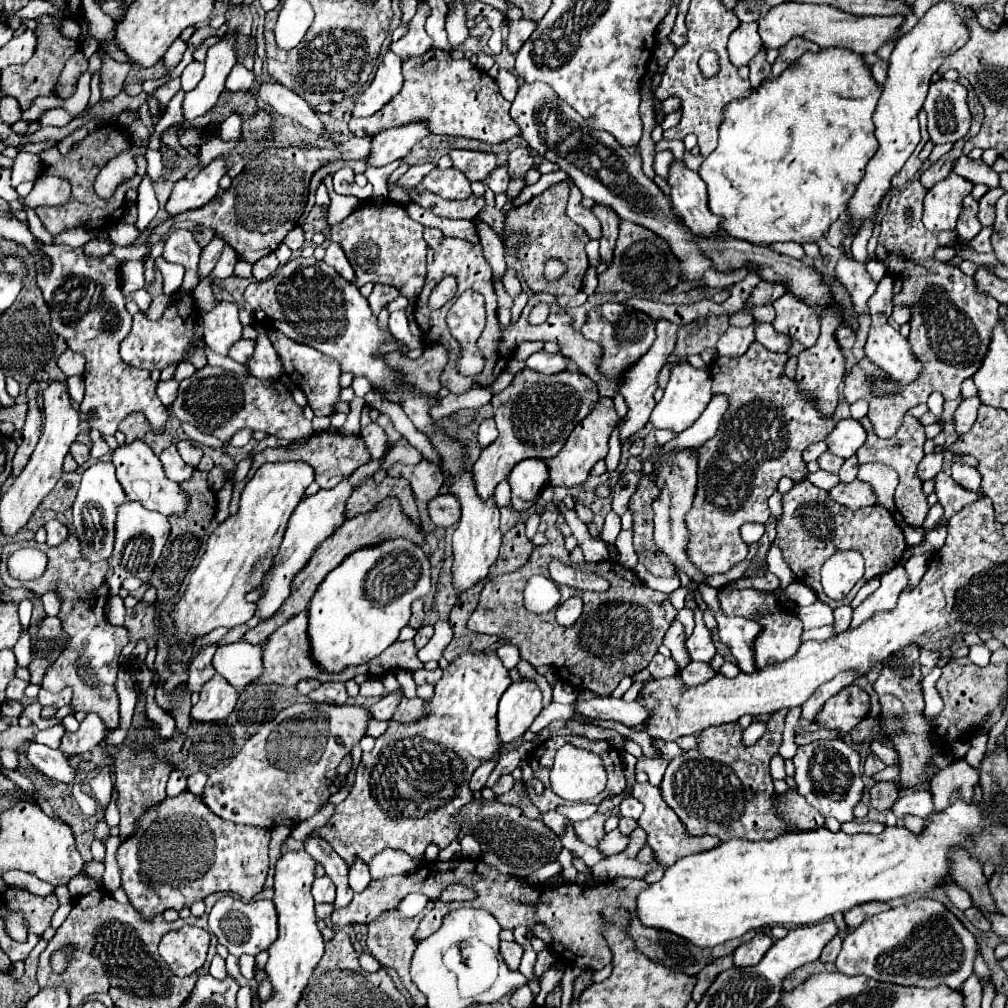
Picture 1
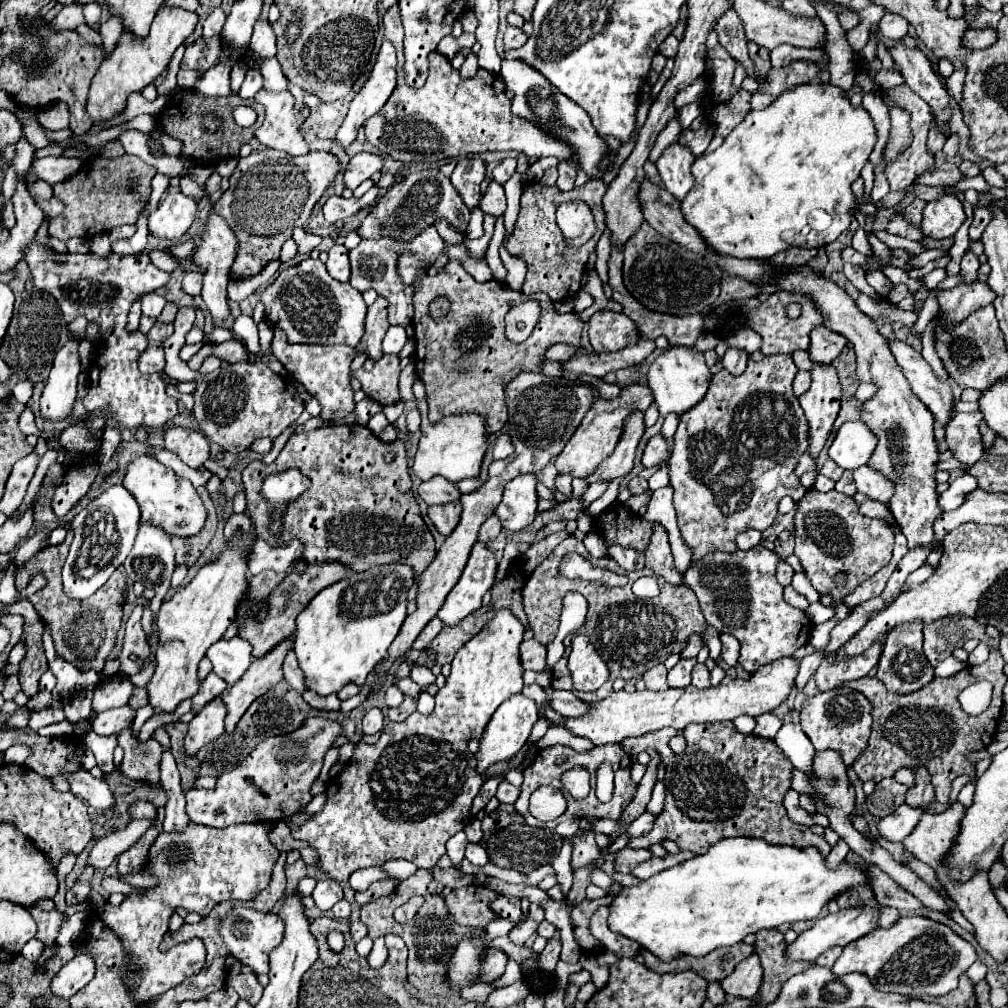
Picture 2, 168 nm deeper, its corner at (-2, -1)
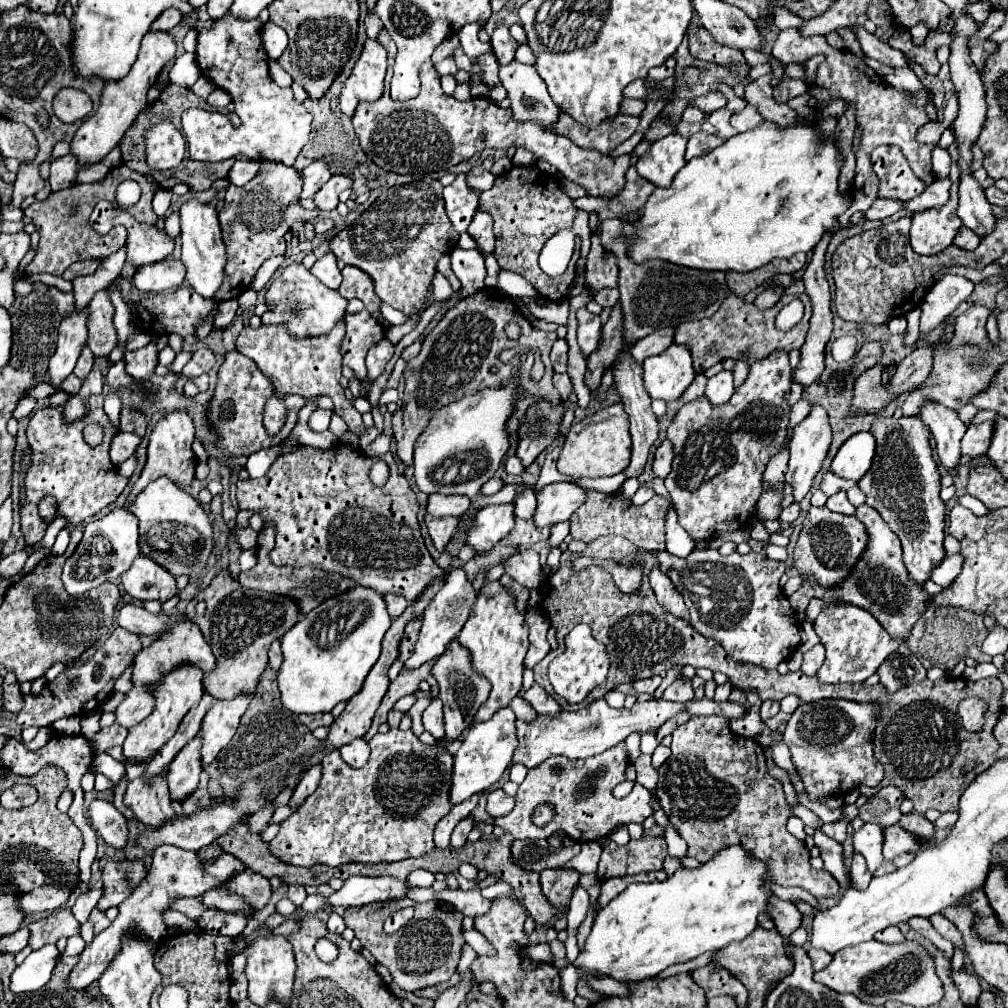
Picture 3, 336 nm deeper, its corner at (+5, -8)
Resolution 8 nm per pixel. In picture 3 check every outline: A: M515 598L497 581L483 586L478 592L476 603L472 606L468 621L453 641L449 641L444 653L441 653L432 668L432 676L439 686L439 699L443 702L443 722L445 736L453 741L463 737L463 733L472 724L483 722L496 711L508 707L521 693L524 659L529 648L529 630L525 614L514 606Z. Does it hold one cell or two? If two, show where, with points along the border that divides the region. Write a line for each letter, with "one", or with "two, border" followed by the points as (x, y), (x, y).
A: two, border (456, 638), (469, 655), (471, 668), (490, 685), (486, 700), (472, 717), (473, 723)

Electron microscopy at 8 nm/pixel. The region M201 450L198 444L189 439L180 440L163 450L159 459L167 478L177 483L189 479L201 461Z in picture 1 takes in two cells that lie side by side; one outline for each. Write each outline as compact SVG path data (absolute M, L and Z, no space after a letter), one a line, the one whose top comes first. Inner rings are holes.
M187 439L176 442L175 446L187 466L197 468L199 461L201 461L201 457L203 456L201 451L202 449L198 446L198 444Z
M175 445L163 450L159 459L163 465L165 475L170 481L177 483L185 481L193 473L194 467L187 466Z

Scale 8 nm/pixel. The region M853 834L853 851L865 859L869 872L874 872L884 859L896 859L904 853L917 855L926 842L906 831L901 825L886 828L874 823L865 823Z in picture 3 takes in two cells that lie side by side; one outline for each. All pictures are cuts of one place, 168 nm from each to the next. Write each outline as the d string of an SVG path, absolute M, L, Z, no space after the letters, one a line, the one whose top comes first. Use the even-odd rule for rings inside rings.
M865 823L853 834L853 851L865 859L869 872L874 872L883 862L882 847L884 844L884 827L874 823Z
M899 824L884 828L883 836L882 853L884 859L891 861L904 853L917 855L926 846L926 842L920 840L920 837L909 833Z

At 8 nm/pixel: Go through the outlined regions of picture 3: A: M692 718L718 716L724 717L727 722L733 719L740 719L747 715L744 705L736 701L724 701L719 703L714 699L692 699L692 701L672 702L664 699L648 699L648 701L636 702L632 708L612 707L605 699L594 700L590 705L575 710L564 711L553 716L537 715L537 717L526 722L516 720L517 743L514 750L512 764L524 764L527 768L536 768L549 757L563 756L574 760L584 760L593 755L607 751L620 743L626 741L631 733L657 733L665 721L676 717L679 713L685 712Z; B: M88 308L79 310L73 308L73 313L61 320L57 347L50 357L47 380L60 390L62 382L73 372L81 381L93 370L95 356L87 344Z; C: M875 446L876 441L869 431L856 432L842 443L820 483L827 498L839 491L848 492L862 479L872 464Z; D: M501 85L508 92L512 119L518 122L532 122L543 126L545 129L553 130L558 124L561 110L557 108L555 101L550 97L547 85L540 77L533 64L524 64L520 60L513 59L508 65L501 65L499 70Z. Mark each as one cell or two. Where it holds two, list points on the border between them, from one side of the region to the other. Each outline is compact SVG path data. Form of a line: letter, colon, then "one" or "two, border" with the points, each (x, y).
A: one
B: two, border (86, 344), (81, 348), (73, 372)
C: two, border (829, 471), (841, 478), (848, 478), (856, 482)
D: one

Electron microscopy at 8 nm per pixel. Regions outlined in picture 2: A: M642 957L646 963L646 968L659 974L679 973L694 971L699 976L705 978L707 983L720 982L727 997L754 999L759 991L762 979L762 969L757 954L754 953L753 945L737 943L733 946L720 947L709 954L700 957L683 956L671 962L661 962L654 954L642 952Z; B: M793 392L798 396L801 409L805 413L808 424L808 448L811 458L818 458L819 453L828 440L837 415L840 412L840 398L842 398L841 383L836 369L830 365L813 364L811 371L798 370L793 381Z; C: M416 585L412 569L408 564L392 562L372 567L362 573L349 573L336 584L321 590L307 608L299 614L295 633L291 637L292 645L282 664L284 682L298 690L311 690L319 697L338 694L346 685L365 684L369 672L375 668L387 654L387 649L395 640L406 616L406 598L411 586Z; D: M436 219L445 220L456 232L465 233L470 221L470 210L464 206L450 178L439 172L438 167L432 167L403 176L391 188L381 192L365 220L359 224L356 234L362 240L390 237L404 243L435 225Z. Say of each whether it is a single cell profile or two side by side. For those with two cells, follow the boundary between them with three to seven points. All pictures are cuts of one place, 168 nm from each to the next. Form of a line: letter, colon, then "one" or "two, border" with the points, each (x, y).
A: two, border (754, 953), (745, 957), (721, 982)
B: two, border (810, 371), (810, 385), (798, 397)
C: two, border (291, 649), (294, 651), (297, 667), (302, 673), (304, 688)
D: one

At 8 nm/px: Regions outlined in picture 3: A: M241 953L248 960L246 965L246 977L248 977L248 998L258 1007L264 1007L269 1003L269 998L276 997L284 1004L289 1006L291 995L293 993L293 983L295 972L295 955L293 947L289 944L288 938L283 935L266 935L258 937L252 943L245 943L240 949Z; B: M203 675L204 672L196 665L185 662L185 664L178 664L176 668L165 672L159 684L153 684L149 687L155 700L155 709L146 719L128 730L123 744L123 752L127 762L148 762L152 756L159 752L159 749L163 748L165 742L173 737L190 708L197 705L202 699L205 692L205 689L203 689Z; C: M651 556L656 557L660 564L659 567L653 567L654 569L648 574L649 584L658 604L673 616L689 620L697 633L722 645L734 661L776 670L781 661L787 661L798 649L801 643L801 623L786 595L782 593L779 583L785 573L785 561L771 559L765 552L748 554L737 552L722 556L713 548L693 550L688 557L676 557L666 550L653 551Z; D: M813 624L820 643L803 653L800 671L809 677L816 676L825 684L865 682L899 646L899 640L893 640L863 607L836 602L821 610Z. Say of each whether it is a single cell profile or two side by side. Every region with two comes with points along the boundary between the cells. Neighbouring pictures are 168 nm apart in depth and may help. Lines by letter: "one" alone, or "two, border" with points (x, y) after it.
A: one
B: one
C: two, border (659, 567), (680, 593), (687, 608), (689, 619)
D: two, border (821, 642), (824, 647), (824, 658), (815, 675)

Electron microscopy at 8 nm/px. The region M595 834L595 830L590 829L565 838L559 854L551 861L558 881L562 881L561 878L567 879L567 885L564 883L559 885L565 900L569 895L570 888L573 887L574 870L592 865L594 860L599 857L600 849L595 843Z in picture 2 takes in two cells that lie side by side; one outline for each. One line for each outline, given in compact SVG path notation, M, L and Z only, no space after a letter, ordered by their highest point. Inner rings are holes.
M590 829L574 835L574 846L570 863L572 870L592 865L594 860L599 857L600 849L595 843L595 834L595 830Z
M574 836L565 838L561 847L561 850L555 858L551 861L551 866L556 872L556 878L558 881L562 881L561 878L567 879L567 885L560 883L561 891L564 894L564 899L566 900L567 895L569 895L570 888L573 887L573 873L574 870L571 868L571 858L572 858L572 849L574 846L573 843Z

